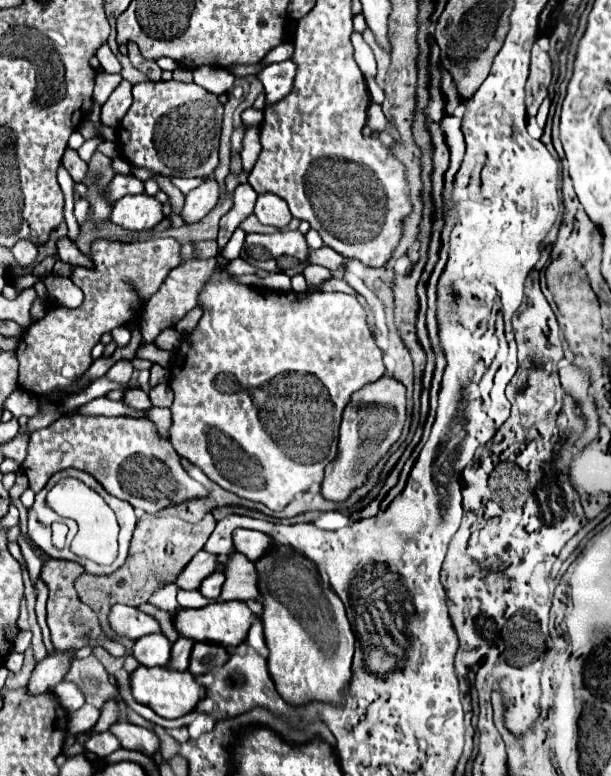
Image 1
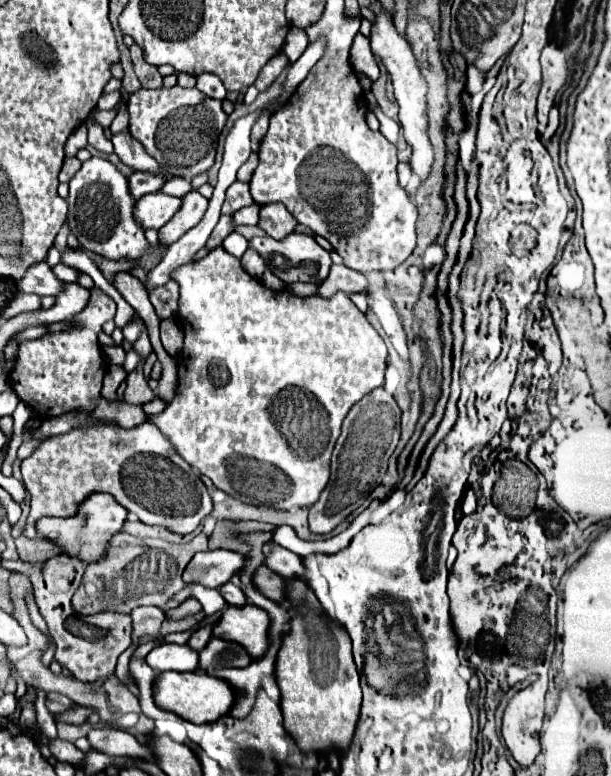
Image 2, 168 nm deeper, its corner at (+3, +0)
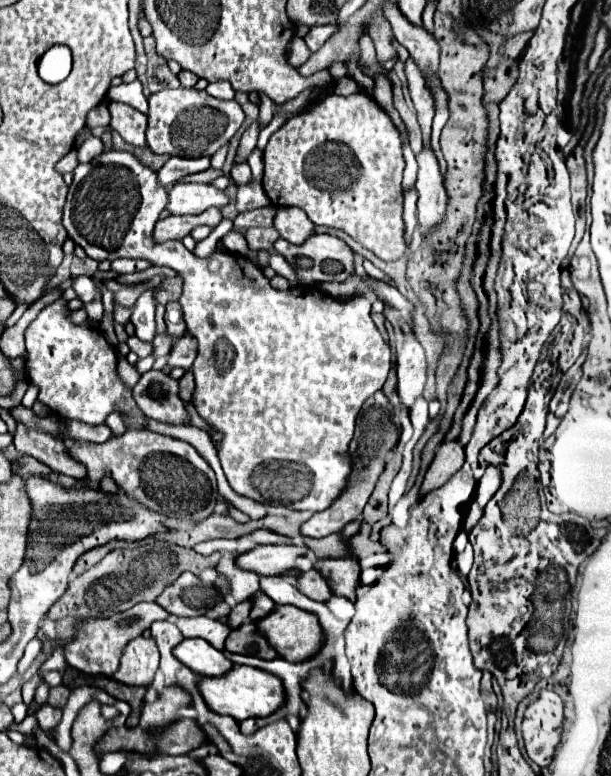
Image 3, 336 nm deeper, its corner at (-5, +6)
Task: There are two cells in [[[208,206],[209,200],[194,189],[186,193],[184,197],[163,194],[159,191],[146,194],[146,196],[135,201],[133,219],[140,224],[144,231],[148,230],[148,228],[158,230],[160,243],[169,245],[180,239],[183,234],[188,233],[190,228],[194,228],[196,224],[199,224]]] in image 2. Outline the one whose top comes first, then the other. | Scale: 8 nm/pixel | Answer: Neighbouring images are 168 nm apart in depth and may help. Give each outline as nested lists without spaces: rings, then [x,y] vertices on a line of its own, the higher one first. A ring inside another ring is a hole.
[[[194,189],[186,193],[181,199],[182,205],[176,214],[158,230],[159,241],[163,245],[172,244],[183,234],[188,233],[190,228],[199,224],[209,206],[209,200]]]
[[[159,192],[146,194],[142,198],[139,198],[135,201],[135,205],[133,205],[133,219],[136,220],[136,223],[140,224],[140,227],[144,229],[144,231],[150,229],[160,230],[162,226],[164,226],[176,211],[182,205],[181,197],[176,197],[174,195],[163,194]]]

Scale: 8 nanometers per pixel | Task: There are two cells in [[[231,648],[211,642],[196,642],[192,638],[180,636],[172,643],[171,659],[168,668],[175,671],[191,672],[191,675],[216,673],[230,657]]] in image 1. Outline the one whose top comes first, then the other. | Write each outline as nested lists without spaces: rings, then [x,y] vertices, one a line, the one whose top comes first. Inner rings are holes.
[[[180,636],[175,643],[172,643],[171,659],[168,661],[168,668],[175,671],[187,671],[189,669],[192,648],[196,640]]]
[[[196,642],[191,651],[189,672],[191,675],[216,673],[230,657],[231,648],[211,642]]]

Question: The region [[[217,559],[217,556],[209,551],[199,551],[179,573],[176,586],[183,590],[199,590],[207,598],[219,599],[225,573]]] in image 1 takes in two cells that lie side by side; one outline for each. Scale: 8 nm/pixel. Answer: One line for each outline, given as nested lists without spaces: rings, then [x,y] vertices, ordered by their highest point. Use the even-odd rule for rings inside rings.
[[[199,551],[179,573],[176,586],[183,590],[199,590],[203,580],[220,568],[217,559],[217,556],[209,551]]]
[[[219,568],[218,571],[212,572],[211,576],[205,578],[199,587],[199,592],[203,596],[210,599],[219,599],[219,595],[222,592],[223,584],[225,582],[225,573],[223,568]]]

